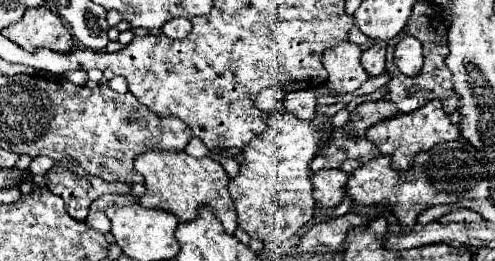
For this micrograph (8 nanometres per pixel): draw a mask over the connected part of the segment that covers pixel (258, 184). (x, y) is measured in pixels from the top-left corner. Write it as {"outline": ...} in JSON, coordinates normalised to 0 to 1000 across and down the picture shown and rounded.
{"outline":[[[552,437],[527,521],[491,567],[491,628],[475,690],[463,690],[463,743],[475,774],[481,858],[515,920],[572,927],[588,912],[636,820],[628,812],[628,613],[644,575],[653,498],[592,437]]]}

